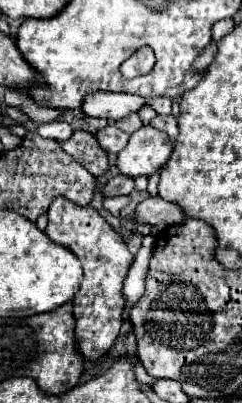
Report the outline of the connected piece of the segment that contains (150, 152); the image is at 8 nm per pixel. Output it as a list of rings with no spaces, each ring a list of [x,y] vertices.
[[[144,125],[130,135],[126,149],[120,151],[118,169],[122,175],[134,179],[140,175],[152,175],[168,161],[170,151],[172,141],[168,135],[152,125]]]

